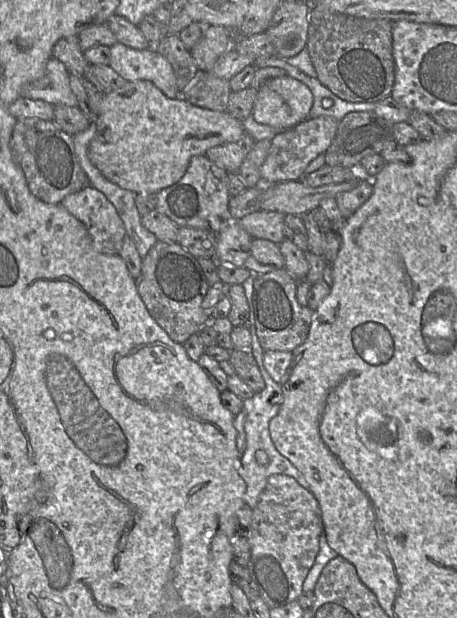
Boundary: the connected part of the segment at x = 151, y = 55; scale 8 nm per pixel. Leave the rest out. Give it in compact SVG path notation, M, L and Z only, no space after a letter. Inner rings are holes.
M116 42L110 53L109 66L125 80L149 80L169 98L182 96L172 65L154 46L135 49Z

